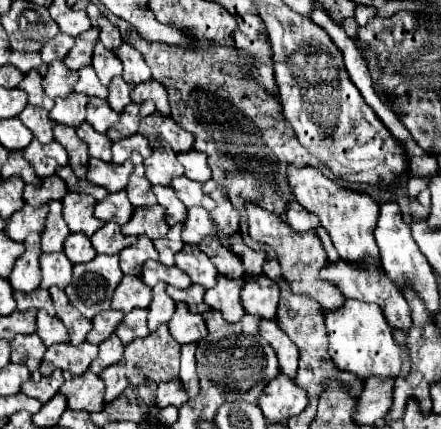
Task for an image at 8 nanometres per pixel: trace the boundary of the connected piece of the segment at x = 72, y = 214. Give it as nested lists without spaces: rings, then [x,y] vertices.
[[[70,192],[64,200],[64,220],[70,228],[70,232],[82,232],[86,236],[92,236],[98,228],[102,228],[102,220],[98,220],[94,216],[94,204],[96,200],[92,196],[86,194],[78,194],[78,192]]]

